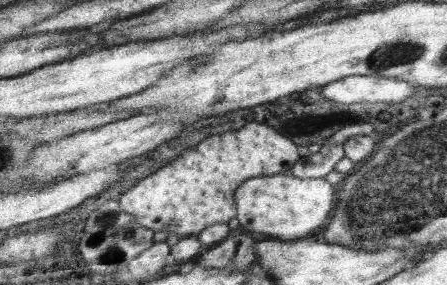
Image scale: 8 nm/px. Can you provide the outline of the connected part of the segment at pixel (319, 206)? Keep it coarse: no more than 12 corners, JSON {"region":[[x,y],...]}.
{"region":[[323,178],[246,179],[238,227],[282,241],[314,237],[332,211]]}

